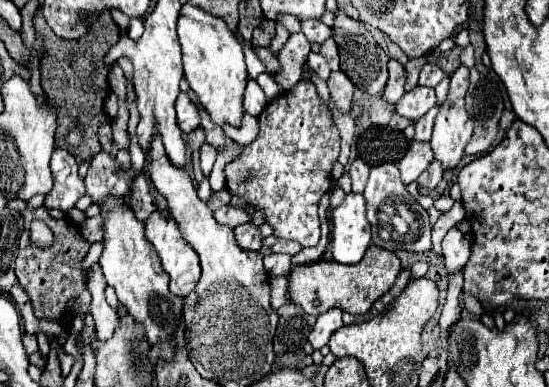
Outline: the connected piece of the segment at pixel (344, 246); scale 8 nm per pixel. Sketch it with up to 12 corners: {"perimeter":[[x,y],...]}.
{"perimeter":[[362,194],[332,210],[332,258],[362,260],[372,232]]}

